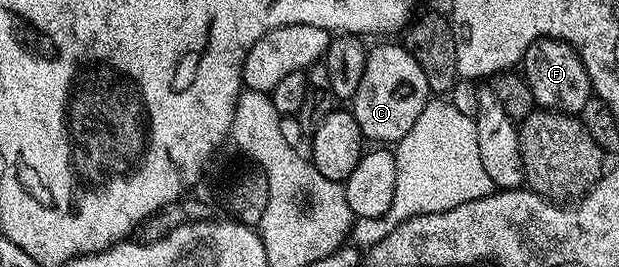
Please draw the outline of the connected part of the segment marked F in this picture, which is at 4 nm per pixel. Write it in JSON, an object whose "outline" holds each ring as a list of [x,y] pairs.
{"outline":[[[536,39],[524,50],[522,74],[530,85],[536,107],[550,111],[563,111],[566,115],[579,116],[588,99],[593,98],[592,82],[582,65],[578,53],[561,39]]]}

